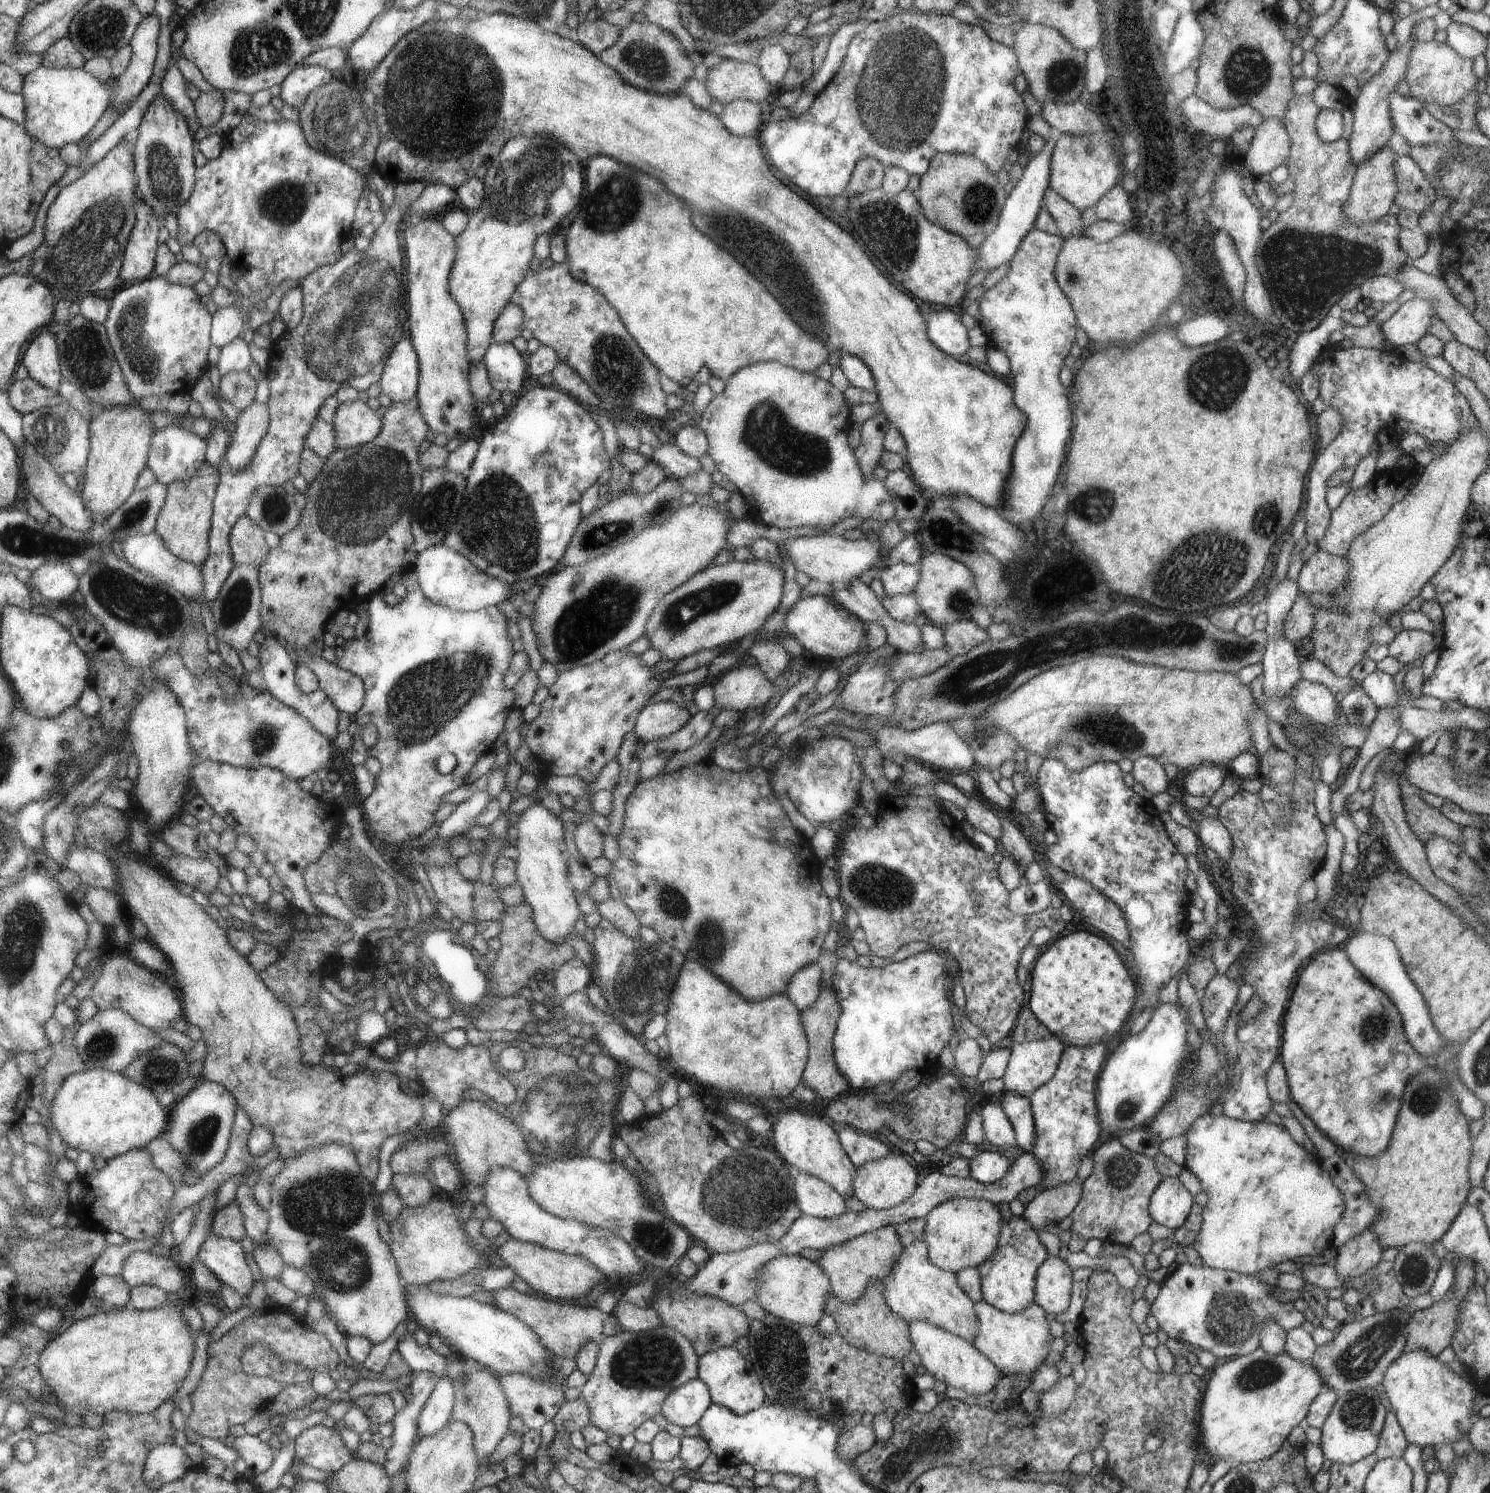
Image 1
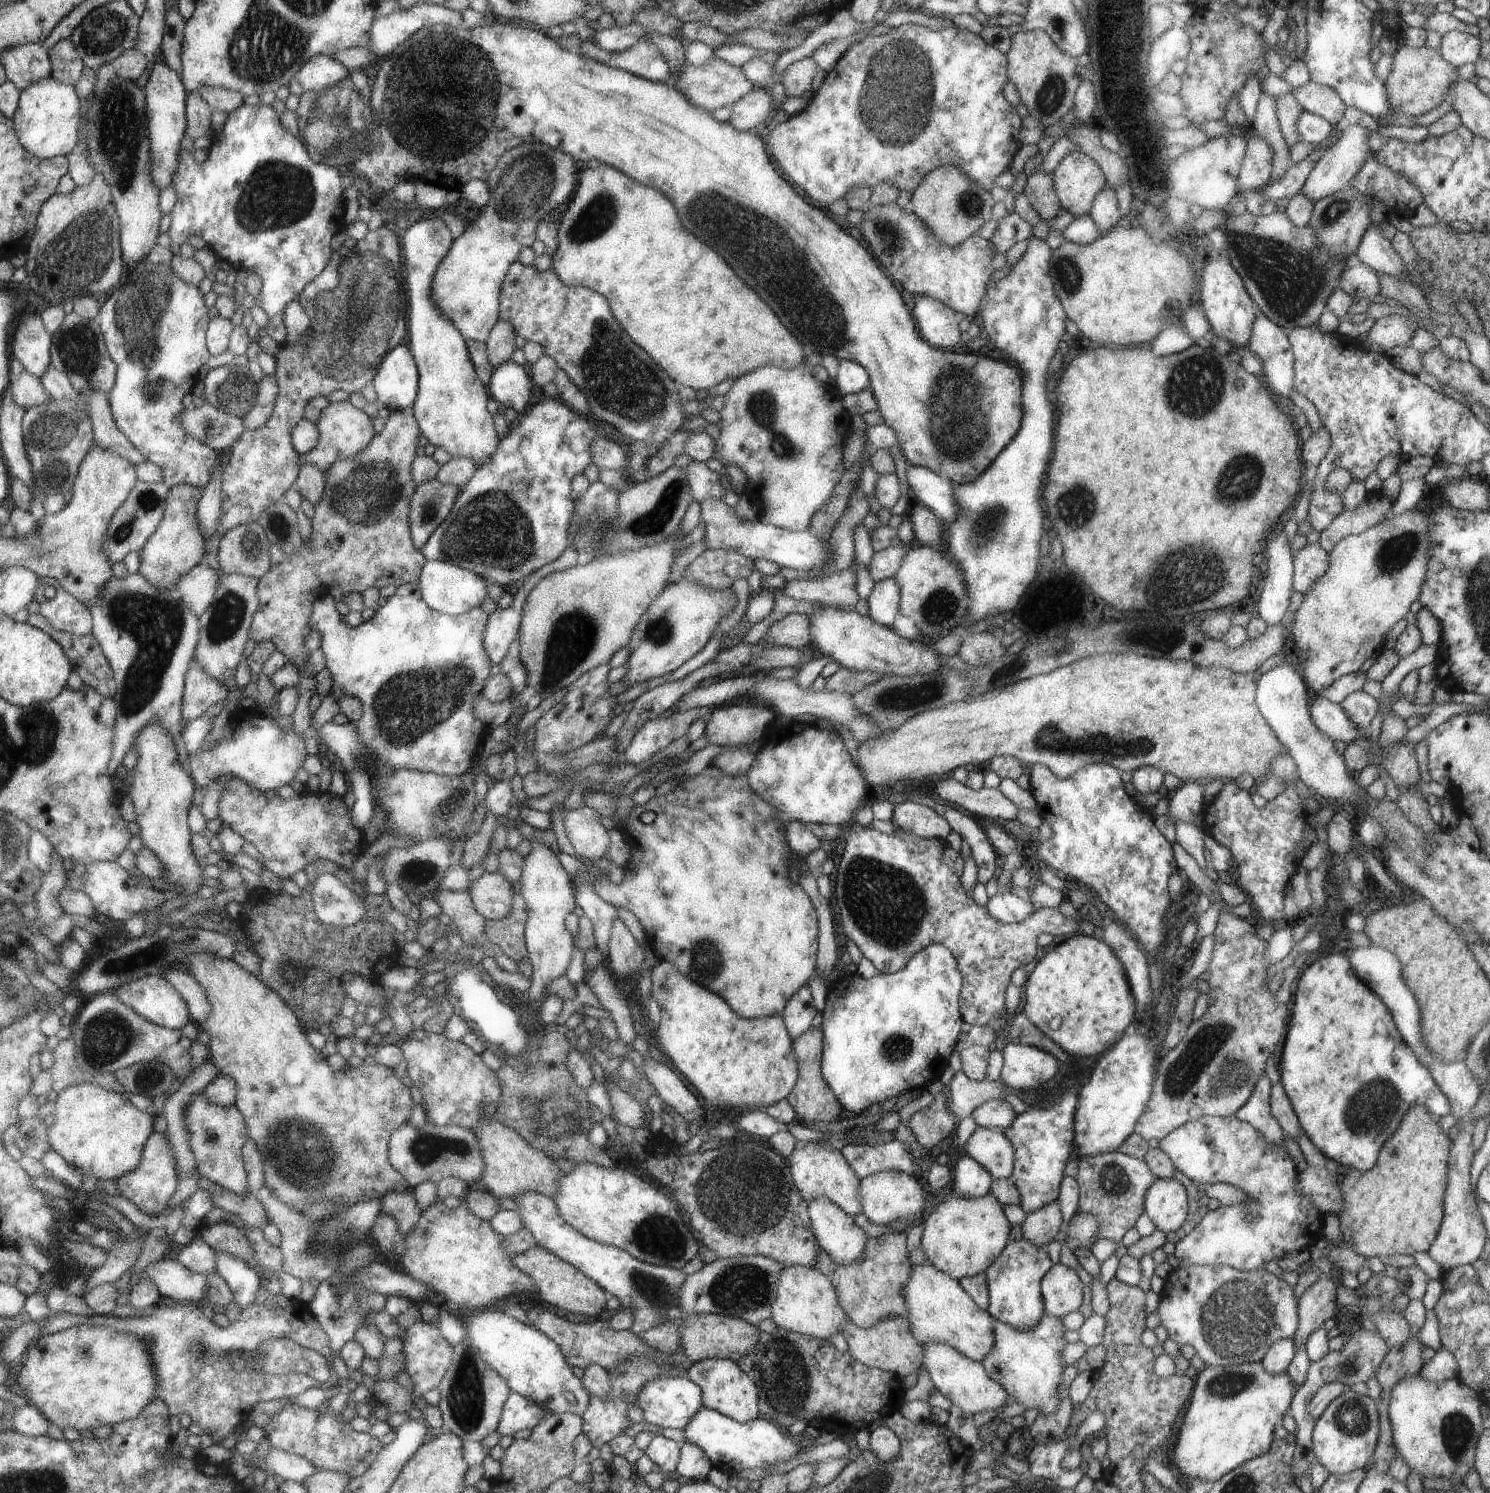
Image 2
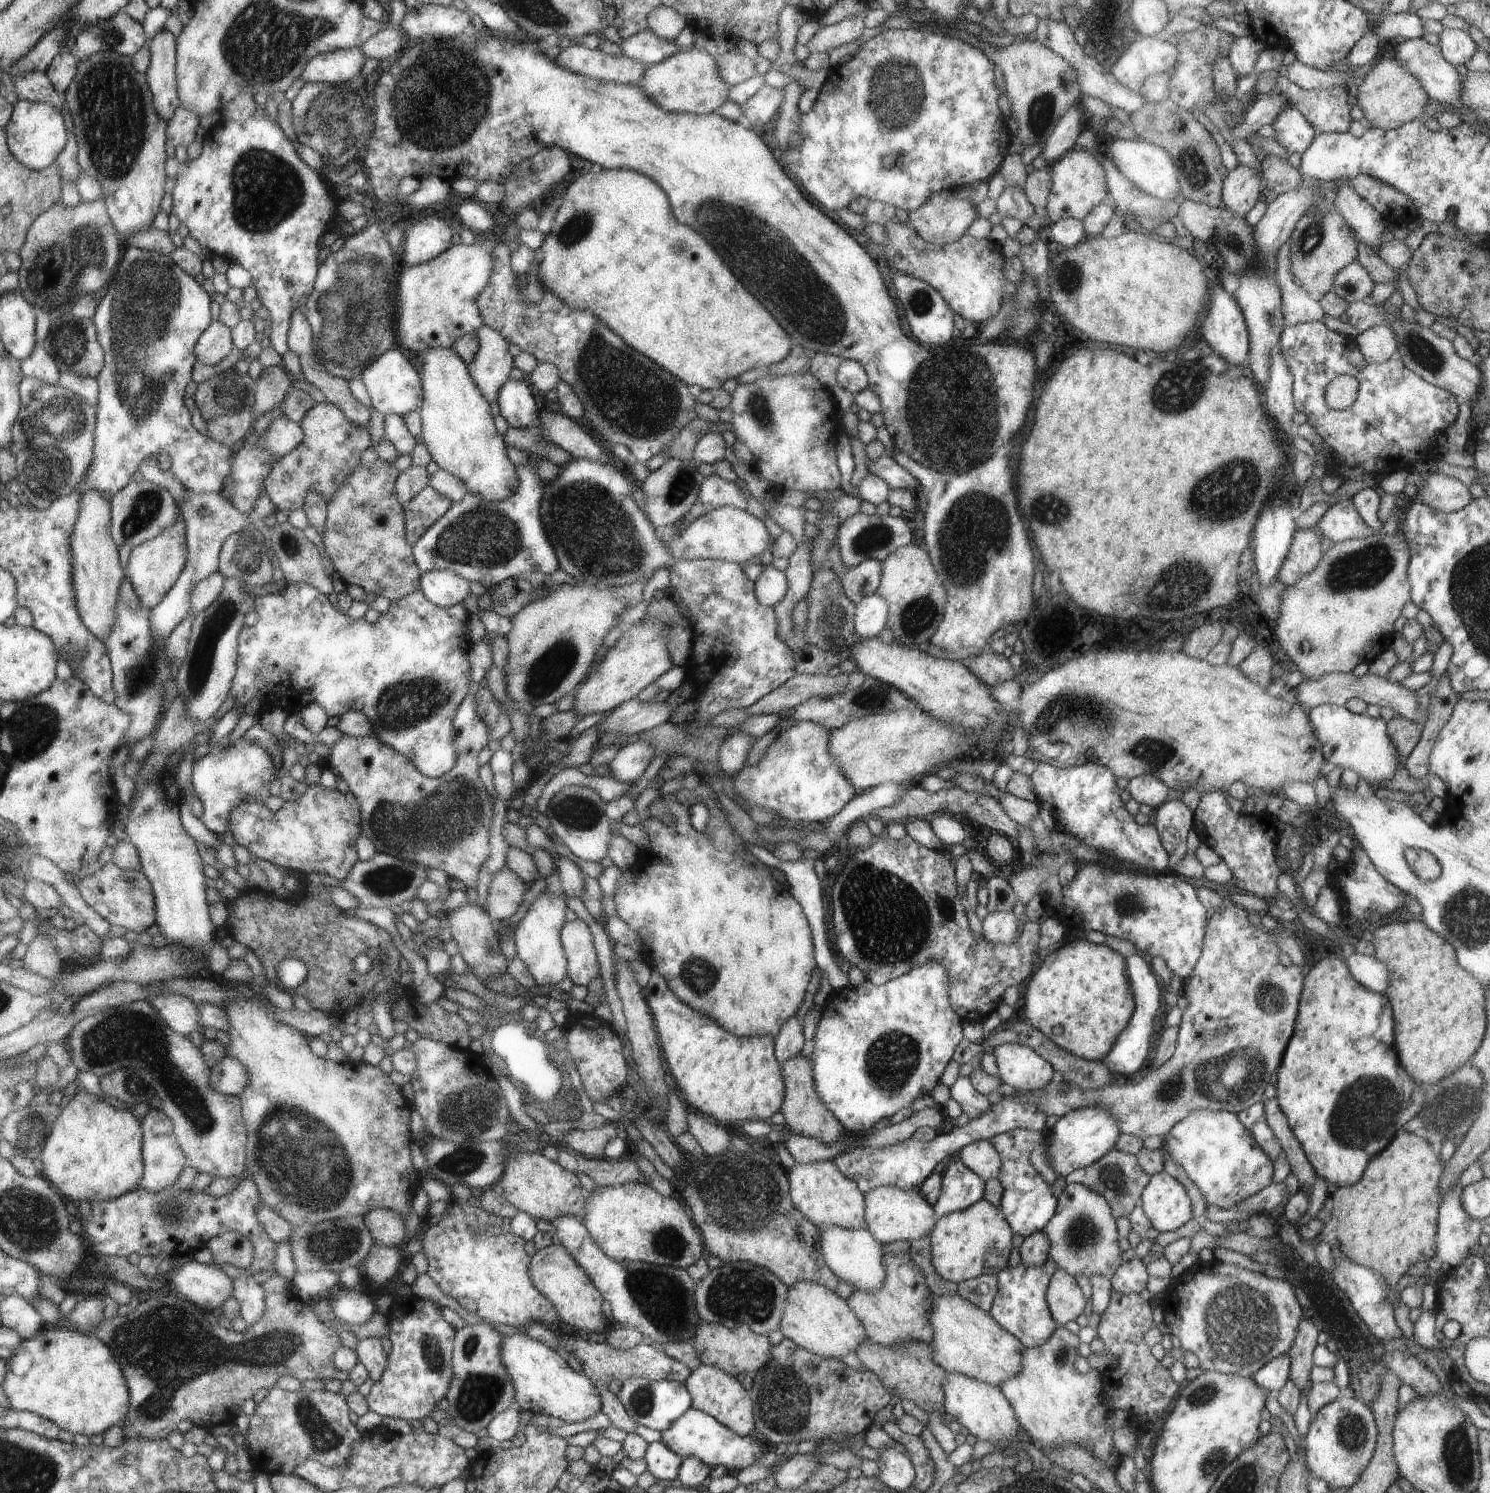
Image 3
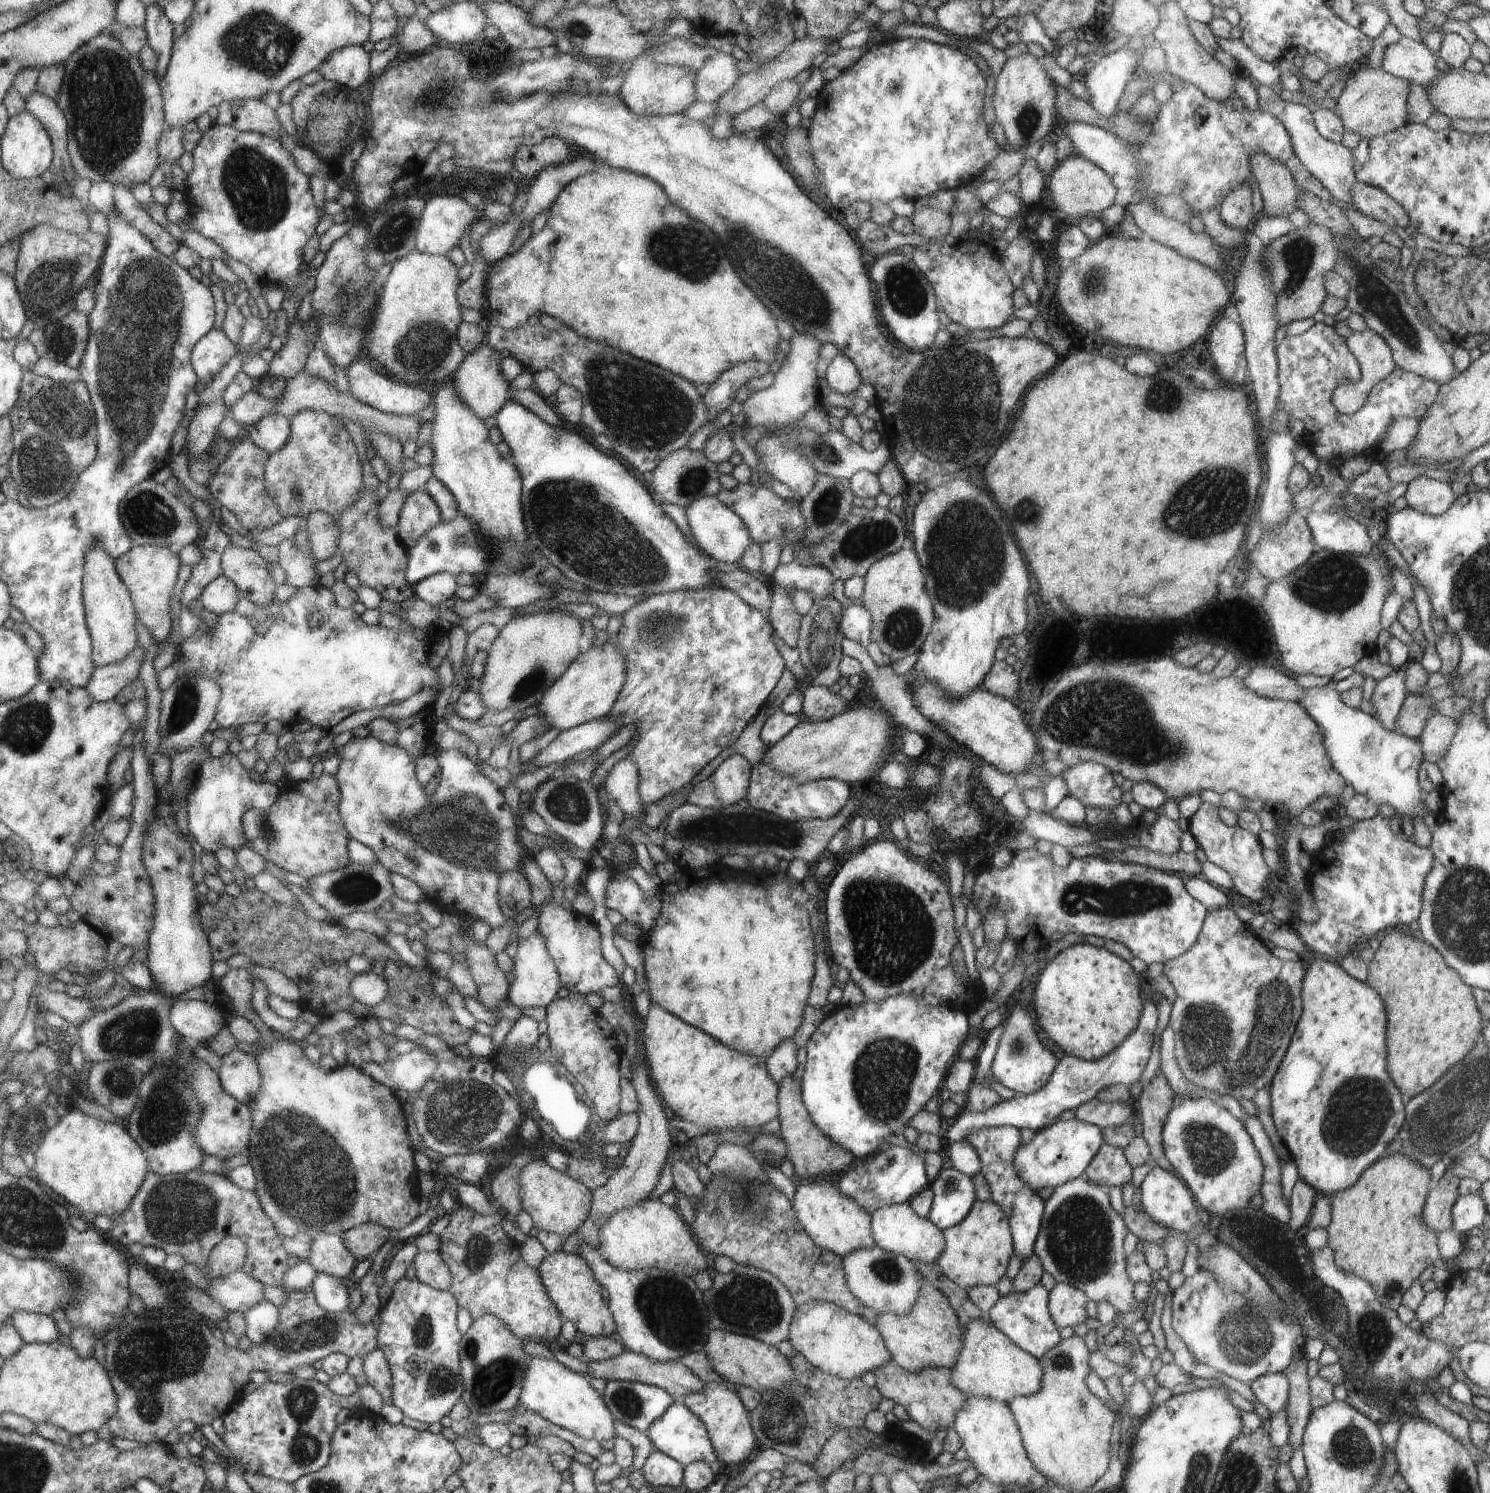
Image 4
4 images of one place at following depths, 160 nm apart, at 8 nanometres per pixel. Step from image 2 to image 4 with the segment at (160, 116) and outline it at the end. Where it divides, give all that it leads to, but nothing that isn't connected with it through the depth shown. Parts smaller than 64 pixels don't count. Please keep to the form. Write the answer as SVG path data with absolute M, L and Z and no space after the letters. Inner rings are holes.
M162 3L146 6L146 20L143 27L148 32L148 45L156 54L155 73L162 79L172 61L173 46L176 43L173 23L166 17Z

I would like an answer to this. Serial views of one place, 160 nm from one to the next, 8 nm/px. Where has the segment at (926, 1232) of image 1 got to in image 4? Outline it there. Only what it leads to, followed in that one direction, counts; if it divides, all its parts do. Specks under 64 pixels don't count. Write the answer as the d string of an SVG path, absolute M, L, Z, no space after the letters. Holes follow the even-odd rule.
M993 1201L974 1202L966 1218L956 1226L943 1231L945 1247L938 1256L943 1275L966 1290L974 1286L994 1286L1006 1275L1010 1258L1014 1254L1013 1239L1006 1214Z

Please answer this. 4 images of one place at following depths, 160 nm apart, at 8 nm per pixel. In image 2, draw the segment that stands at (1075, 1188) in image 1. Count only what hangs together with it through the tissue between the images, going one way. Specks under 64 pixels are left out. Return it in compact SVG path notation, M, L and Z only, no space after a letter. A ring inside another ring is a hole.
M1051 1202L1044 1208L1027 1214L1021 1225L1023 1238L1034 1246L1046 1249L1050 1242L1058 1239L1062 1222L1064 1220L1060 1213L1059 1202Z

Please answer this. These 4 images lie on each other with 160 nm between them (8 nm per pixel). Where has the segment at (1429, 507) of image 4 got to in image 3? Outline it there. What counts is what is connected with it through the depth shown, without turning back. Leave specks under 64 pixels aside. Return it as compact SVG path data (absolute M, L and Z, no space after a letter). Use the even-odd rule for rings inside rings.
M1442 473L1427 475L1426 481L1417 486L1414 500L1422 502L1434 510L1453 512L1468 506L1474 498L1469 487L1458 478L1448 477Z

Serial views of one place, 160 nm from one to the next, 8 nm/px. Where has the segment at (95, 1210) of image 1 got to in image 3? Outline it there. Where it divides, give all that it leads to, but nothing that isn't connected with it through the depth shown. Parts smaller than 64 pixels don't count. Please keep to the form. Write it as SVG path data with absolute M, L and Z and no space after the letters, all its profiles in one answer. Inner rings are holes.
M150 1102L150 1110L144 1116L145 1120L145 1148L142 1155L145 1156L145 1178L142 1178L141 1185L137 1188L146 1188L146 1192L162 1192L177 1183L177 1179L188 1166L185 1152L181 1150L177 1142L173 1120L164 1114L163 1110L156 1108Z

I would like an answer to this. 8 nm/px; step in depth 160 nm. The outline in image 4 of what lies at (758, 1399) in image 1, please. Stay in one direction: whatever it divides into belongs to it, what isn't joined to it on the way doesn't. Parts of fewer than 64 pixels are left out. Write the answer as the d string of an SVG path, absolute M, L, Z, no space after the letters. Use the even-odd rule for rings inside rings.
M706 1382L705 1390L688 1394L681 1402L693 1411L709 1428L709 1434L713 1438L714 1446L717 1447L718 1454L721 1455L721 1462L724 1466L734 1466L734 1464L744 1464L744 1460L752 1454L756 1438L752 1417L746 1411L740 1396L732 1387L726 1386L724 1382Z

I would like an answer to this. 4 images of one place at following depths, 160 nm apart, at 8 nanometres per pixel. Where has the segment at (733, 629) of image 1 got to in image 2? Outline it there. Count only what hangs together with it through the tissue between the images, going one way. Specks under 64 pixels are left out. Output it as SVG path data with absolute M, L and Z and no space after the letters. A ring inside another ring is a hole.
M684 578L668 586L649 606L633 630L632 640L628 644L631 653L624 664L627 670L622 679L624 684L628 687L638 686L680 668L706 646L720 618L728 616L736 604L738 598L731 589L715 591L712 587L703 587Z

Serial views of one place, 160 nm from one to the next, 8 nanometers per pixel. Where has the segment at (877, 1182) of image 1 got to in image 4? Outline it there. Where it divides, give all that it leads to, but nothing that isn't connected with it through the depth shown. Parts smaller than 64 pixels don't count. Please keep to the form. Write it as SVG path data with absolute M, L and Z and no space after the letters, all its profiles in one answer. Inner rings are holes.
M909 1202L900 1204L888 1204L872 1212L872 1234L874 1243L882 1250L892 1252L896 1255L905 1255L910 1261L933 1264L938 1261L945 1247L943 1232L934 1222L928 1218L918 1215Z

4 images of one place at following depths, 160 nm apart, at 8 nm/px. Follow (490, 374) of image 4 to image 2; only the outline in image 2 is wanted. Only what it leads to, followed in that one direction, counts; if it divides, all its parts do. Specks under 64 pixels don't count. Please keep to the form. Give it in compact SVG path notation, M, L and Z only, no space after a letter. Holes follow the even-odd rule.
M498 321L493 326L489 340L484 343L487 348L487 359L492 366L492 373L502 363L511 360L512 352L517 348L514 344L514 338L516 338L516 334L509 322Z

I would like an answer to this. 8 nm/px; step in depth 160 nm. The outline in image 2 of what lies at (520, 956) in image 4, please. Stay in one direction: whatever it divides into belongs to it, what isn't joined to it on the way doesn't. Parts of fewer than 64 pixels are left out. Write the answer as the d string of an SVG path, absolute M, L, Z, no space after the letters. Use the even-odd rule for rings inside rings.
M540 840L530 841L532 850L525 857L525 865L522 869L520 880L520 894L525 898L529 909L528 926L525 930L525 942L532 963L531 987L525 995L530 995L530 1000L537 1010L540 1002L548 995L545 986L560 980L564 972L568 970L570 958L572 958L572 936L566 930L564 918L576 908L574 896L572 896L572 884L569 873L561 865L560 853L550 846L550 842Z

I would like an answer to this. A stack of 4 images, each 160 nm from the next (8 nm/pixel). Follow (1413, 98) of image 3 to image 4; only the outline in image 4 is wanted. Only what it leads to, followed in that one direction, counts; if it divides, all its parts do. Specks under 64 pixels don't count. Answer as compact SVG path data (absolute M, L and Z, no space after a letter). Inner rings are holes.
M1366 65L1346 81L1346 88L1338 96L1333 109L1338 116L1343 116L1345 131L1359 134L1361 138L1375 138L1389 134L1408 123L1408 80L1388 74L1382 68L1374 69Z

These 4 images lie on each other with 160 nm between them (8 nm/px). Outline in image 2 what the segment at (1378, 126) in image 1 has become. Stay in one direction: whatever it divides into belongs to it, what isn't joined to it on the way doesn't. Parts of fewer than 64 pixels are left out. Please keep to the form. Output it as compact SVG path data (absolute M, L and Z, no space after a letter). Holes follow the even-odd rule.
M1345 123L1344 133L1340 139L1315 162L1308 178L1304 181L1303 187L1300 188L1299 194L1306 196L1306 198L1315 205L1319 200L1350 187L1354 175L1370 158L1370 154L1372 154L1368 146L1368 131L1370 130L1364 126Z

